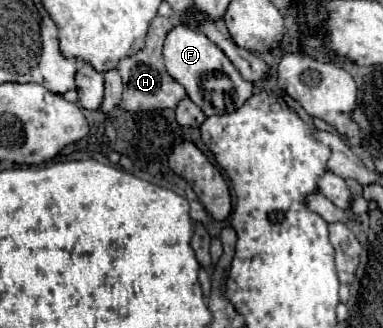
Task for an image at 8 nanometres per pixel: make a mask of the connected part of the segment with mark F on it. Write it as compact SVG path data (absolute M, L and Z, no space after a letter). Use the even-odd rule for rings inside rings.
M177 23L175 27L171 27L171 31L165 37L163 57L167 73L185 87L191 101L197 107L201 107L205 115L221 115L239 109L253 95L253 83L241 79L233 63L225 59L225 53L213 41L209 41L201 31L189 25ZM219 75L223 77L219 79Z

